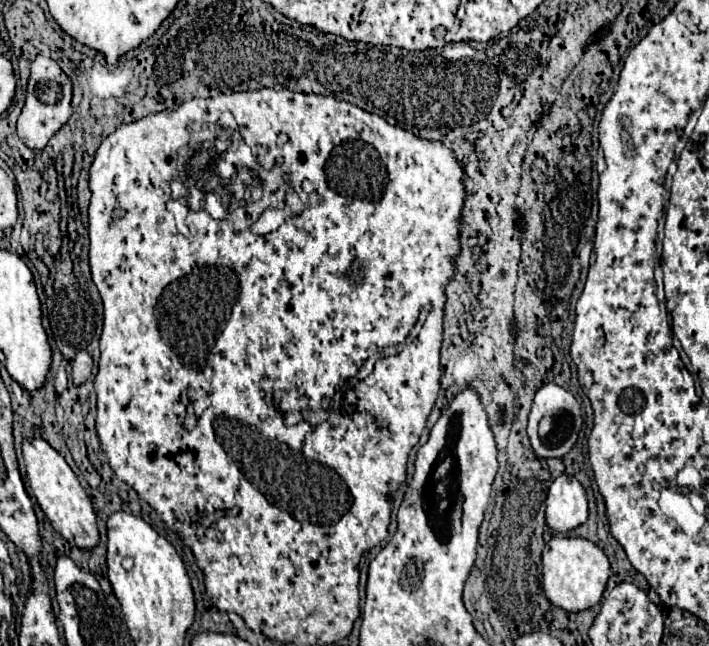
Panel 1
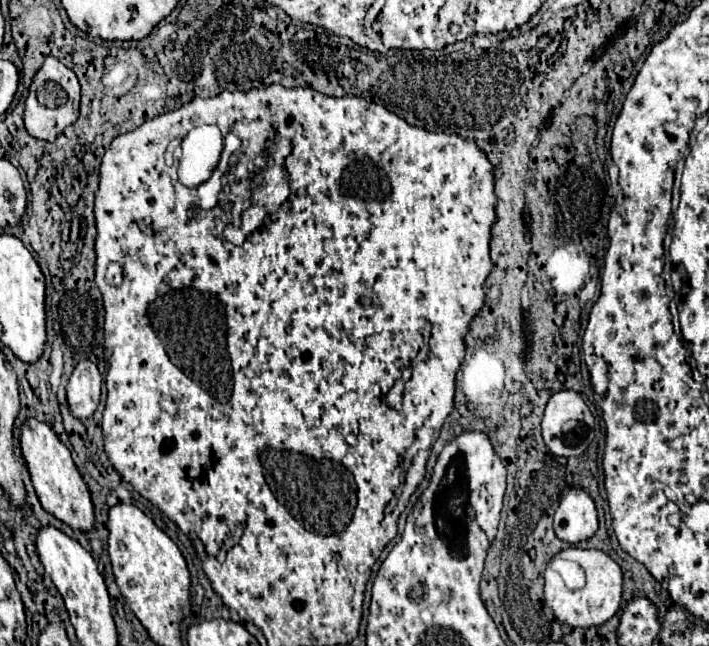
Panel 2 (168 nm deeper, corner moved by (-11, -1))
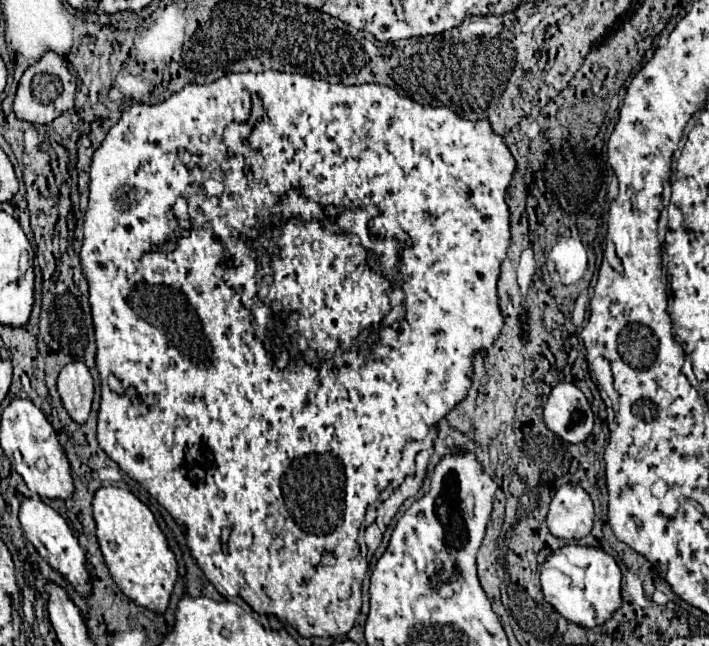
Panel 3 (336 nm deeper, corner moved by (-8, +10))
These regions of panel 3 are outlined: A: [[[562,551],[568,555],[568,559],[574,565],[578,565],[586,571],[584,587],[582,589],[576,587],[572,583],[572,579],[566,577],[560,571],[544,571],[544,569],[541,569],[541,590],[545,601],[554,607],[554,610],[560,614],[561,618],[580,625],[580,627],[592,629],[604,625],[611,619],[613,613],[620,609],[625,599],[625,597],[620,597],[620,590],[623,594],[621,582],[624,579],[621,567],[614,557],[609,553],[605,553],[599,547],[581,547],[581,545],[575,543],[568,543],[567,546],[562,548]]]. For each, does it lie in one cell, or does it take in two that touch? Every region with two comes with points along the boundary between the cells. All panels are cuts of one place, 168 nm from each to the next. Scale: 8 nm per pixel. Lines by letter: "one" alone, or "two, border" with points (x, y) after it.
A: one

